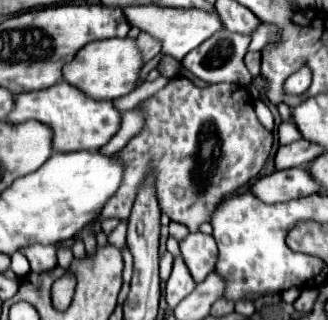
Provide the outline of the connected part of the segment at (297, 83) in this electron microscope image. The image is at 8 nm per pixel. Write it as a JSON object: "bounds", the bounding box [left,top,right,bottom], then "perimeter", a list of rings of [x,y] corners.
{"bounds":[284,67,312,95],"perimeter":[[[302,67],[300,71],[296,71],[294,75],[290,75],[284,83],[284,93],[286,95],[302,95],[308,91],[312,83],[312,73],[308,67]]]}

